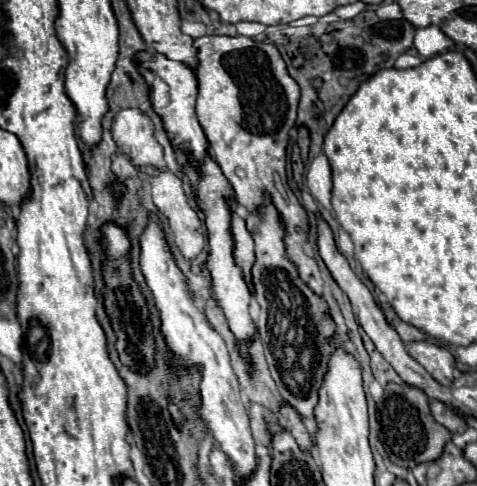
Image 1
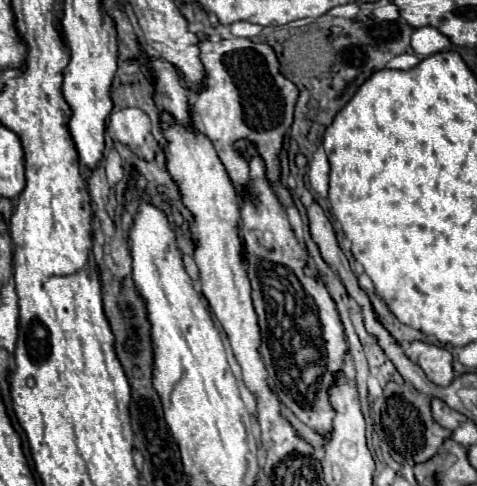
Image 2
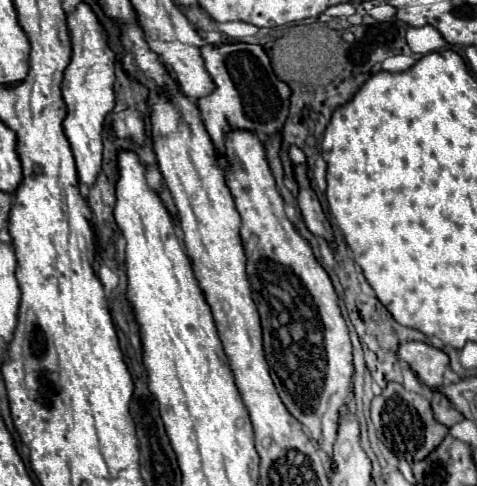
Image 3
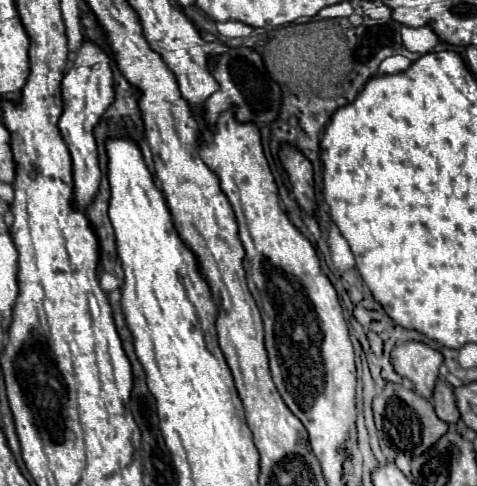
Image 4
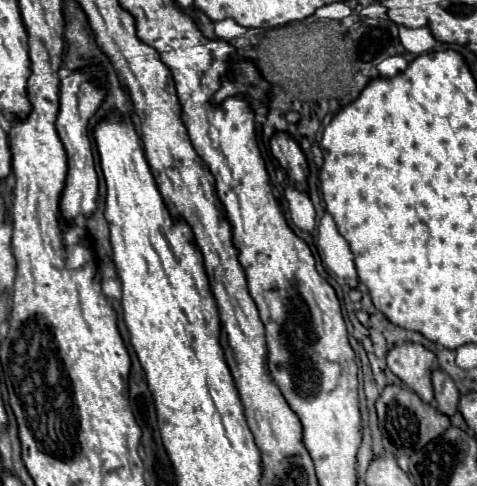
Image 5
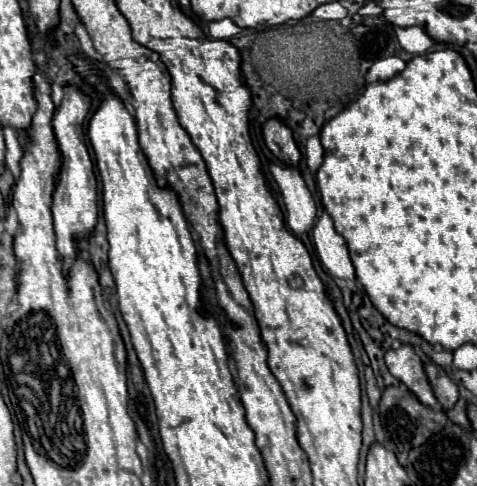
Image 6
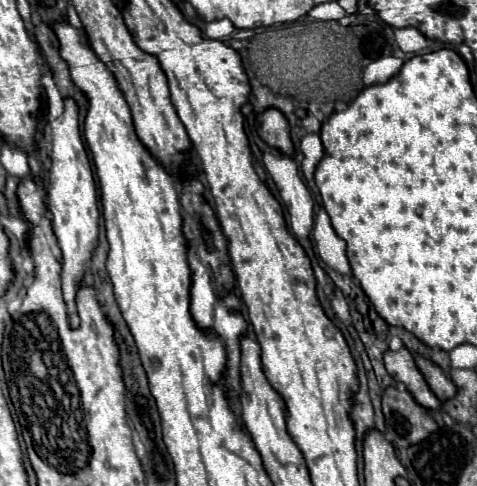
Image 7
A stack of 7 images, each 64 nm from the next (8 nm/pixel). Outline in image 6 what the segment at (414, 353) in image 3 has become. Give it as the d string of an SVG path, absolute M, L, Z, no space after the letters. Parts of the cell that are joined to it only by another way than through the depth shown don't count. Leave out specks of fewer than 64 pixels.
M402 344L398 350L386 352L386 366L394 378L404 382L410 392L416 394L416 398L426 406L436 406L434 392L428 384L428 378L422 368L422 360L414 354L414 348L408 344Z

